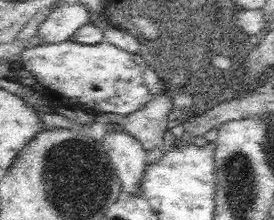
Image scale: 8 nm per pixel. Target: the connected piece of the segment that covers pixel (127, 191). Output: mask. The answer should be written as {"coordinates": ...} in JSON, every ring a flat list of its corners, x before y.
{"coordinates":[[122,128,109,131,102,137,101,142,109,156,116,178,121,182,123,196,138,195,146,166,147,150,141,146,139,140]]}

